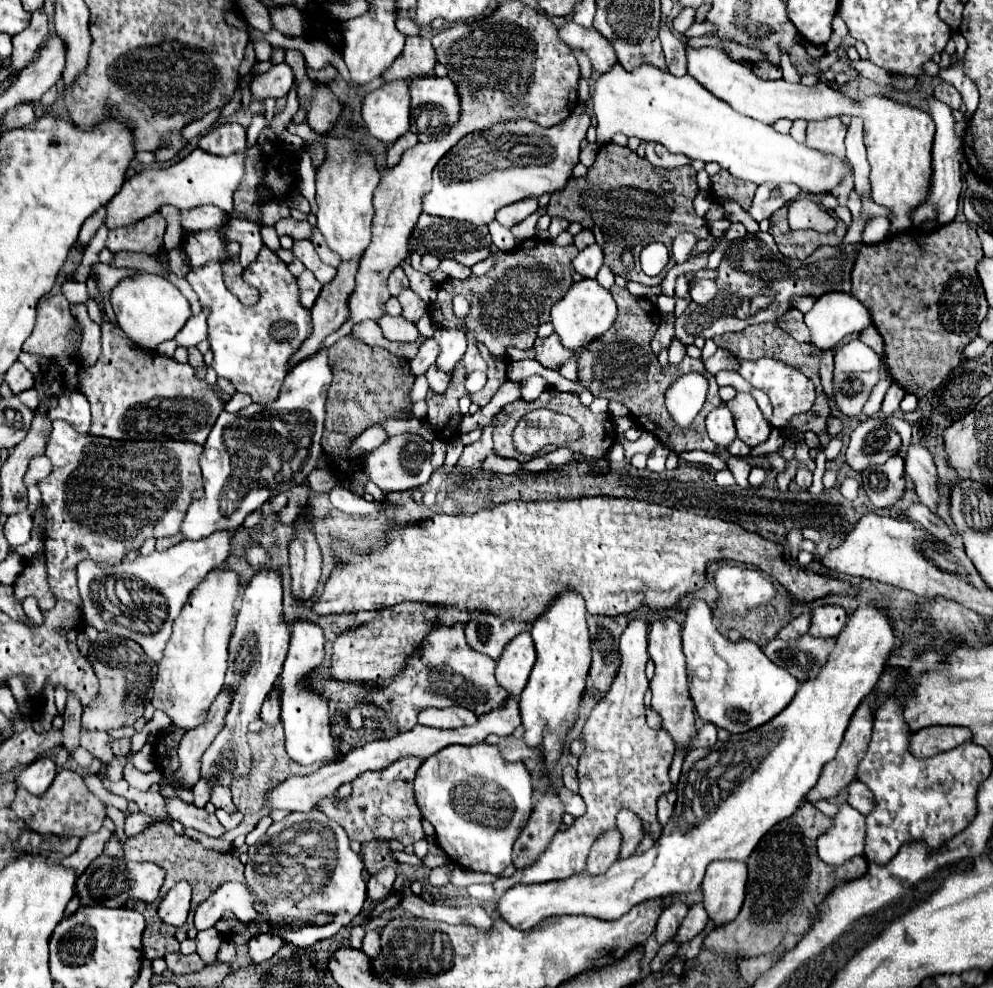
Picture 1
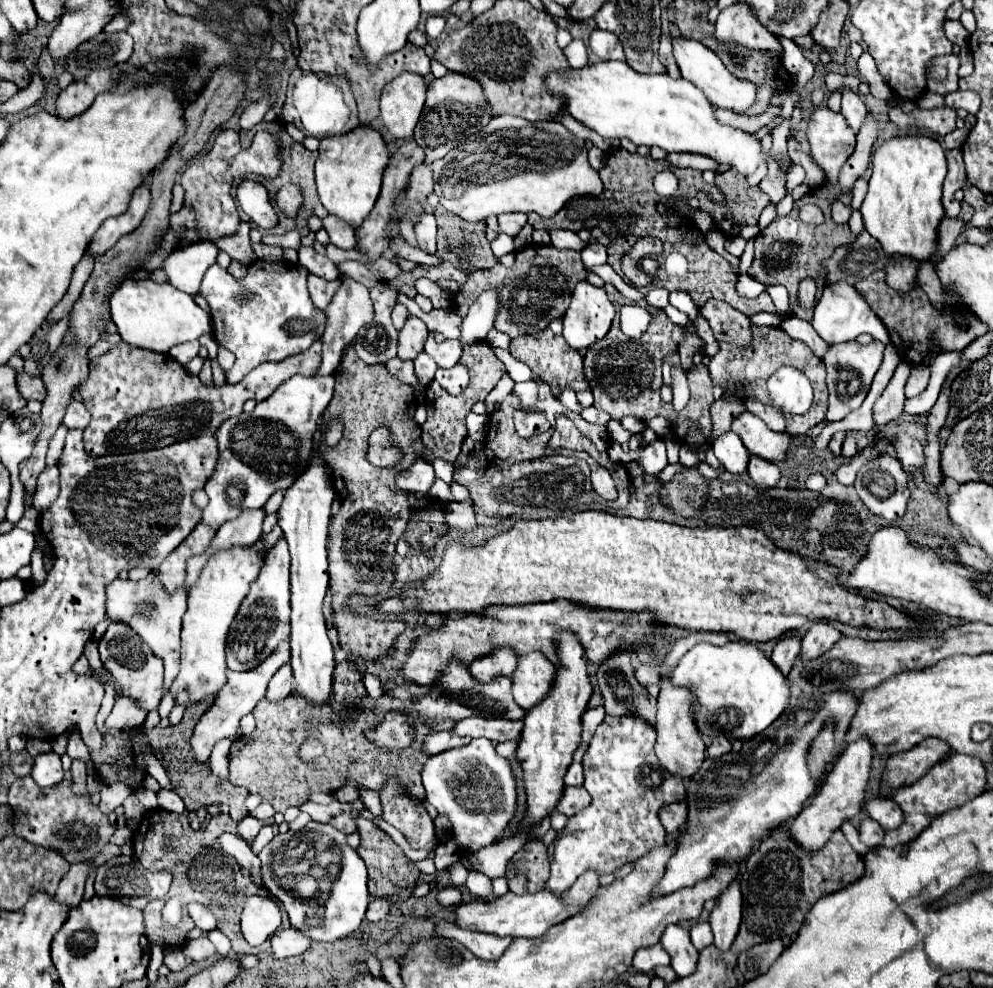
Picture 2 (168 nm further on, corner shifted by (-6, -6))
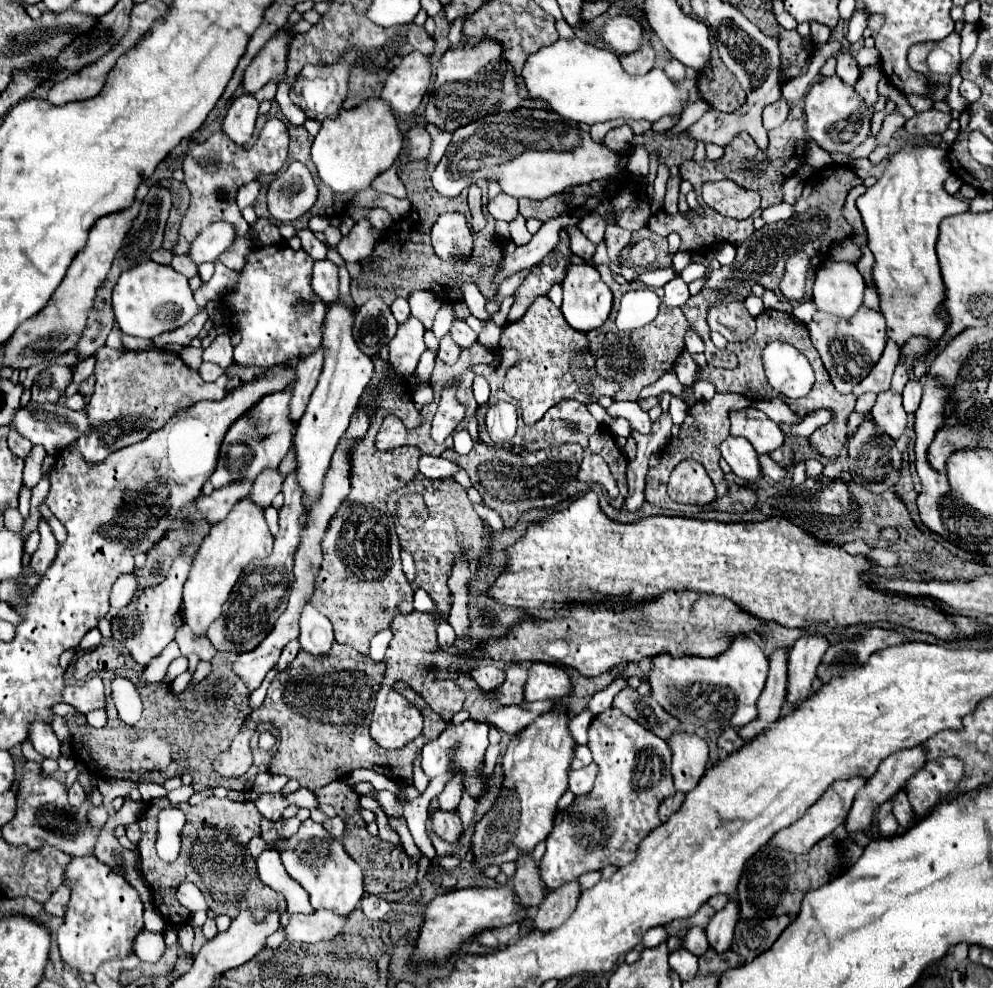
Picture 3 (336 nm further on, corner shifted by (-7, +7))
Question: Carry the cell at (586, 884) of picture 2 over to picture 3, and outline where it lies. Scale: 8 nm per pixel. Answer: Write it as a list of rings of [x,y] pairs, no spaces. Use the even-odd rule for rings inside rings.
[[[571,880],[563,884],[559,890],[547,892],[545,900],[537,906],[537,914],[533,918],[533,924],[537,930],[553,930],[561,926],[571,912],[575,912],[575,906],[581,896],[581,884],[579,880]]]

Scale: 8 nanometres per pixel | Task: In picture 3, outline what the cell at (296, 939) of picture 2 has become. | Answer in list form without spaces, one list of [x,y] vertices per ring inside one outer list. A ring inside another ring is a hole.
[[[315,910],[313,914],[291,914],[289,922],[279,928],[279,932],[291,942],[317,944],[329,940],[341,932],[345,924],[343,916],[329,910]]]

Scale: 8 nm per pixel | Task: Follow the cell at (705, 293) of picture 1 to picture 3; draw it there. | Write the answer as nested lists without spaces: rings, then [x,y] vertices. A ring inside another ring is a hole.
[[[743,302],[711,306],[711,310],[707,310],[707,324],[729,342],[745,342],[755,334],[755,318]]]

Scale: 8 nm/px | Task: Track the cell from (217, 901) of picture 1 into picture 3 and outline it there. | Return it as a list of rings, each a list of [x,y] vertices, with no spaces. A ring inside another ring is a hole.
[[[183,882],[179,888],[177,888],[177,900],[185,906],[185,908],[189,908],[191,912],[197,912],[197,910],[209,910],[209,906],[207,906],[207,902],[205,902],[205,896],[201,894],[201,890],[195,886],[195,884],[191,884],[191,882]]]

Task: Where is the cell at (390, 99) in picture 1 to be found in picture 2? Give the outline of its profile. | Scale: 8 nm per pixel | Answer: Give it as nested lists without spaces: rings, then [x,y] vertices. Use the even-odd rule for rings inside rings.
[[[402,73],[392,79],[380,97],[380,119],[398,139],[408,139],[420,119],[426,99],[426,79],[414,73]]]

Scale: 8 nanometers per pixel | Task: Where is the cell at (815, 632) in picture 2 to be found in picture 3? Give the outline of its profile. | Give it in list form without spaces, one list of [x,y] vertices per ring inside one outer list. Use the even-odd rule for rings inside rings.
[[[823,632],[803,634],[793,648],[789,650],[789,684],[787,684],[787,702],[799,704],[811,694],[811,682],[815,670],[829,646],[829,640]]]

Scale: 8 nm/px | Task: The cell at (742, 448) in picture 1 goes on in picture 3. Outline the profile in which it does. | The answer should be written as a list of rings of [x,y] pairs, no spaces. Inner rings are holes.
[[[761,454],[759,456],[759,466],[761,466],[761,474],[765,476],[765,478],[769,478],[769,480],[781,480],[787,472],[785,472],[785,468],[781,468],[775,460],[771,460],[771,456],[769,454]]]

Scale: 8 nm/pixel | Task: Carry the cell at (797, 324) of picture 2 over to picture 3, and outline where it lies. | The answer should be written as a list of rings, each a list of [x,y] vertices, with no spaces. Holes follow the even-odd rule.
[[[803,302],[803,304],[795,306],[795,310],[793,310],[793,314],[795,314],[799,320],[803,320],[805,324],[811,322],[811,318],[813,318],[815,312],[817,312],[817,308],[815,308],[813,302]]]

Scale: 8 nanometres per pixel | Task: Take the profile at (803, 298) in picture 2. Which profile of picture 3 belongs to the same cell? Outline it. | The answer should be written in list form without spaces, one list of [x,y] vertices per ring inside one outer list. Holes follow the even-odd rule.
[[[797,252],[787,260],[785,278],[781,282],[781,292],[791,302],[803,302],[805,298],[805,282],[809,270],[809,256],[805,252]]]

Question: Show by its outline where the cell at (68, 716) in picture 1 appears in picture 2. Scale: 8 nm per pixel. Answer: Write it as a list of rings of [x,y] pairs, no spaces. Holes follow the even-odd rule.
[[[73,760],[71,767],[72,773],[72,791],[74,795],[88,795],[86,788],[87,772],[85,764],[81,760]]]

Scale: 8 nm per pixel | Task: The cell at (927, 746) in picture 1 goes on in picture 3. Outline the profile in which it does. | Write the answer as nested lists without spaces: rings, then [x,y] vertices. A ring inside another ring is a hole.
[[[919,744],[919,746],[915,746],[915,748],[903,748],[903,750],[887,756],[887,758],[879,764],[877,772],[867,780],[867,784],[863,786],[863,790],[857,792],[855,804],[853,804],[853,808],[851,808],[849,816],[847,816],[847,822],[845,822],[847,830],[849,830],[849,832],[855,832],[855,830],[863,830],[865,826],[869,826],[871,820],[873,820],[875,810],[877,810],[883,802],[887,802],[889,798],[893,798],[893,796],[903,788],[903,784],[905,784],[917,770],[923,768],[923,764],[925,764],[923,744]]]

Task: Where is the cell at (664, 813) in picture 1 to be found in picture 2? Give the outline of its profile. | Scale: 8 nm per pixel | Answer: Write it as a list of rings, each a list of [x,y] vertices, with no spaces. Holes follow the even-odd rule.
[[[684,801],[670,803],[670,805],[660,809],[658,817],[660,817],[660,823],[664,825],[666,833],[668,835],[676,835],[676,833],[682,831],[682,827],[684,827],[684,823],[688,819],[688,807],[686,807]]]

